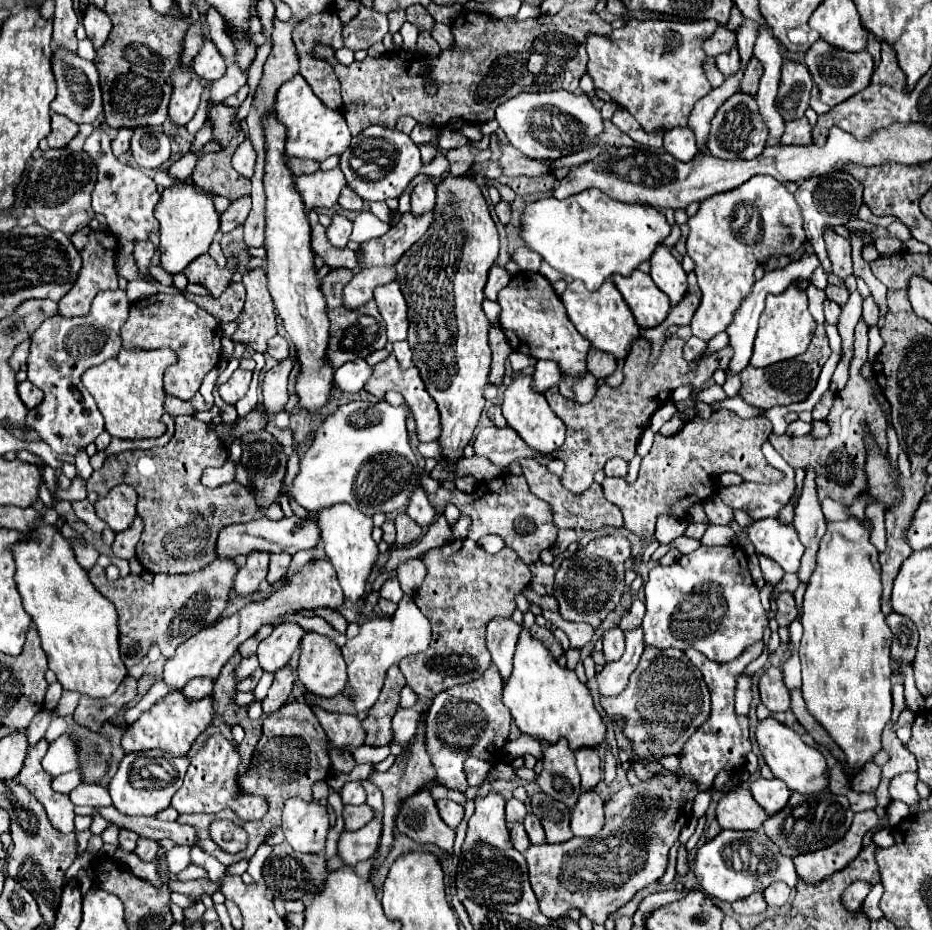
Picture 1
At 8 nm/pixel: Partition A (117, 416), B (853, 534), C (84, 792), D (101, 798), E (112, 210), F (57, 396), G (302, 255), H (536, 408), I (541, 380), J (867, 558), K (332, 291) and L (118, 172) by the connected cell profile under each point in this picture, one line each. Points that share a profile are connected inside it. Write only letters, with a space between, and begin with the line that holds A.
A
B J
C D
E L
F
G
H
I
K

